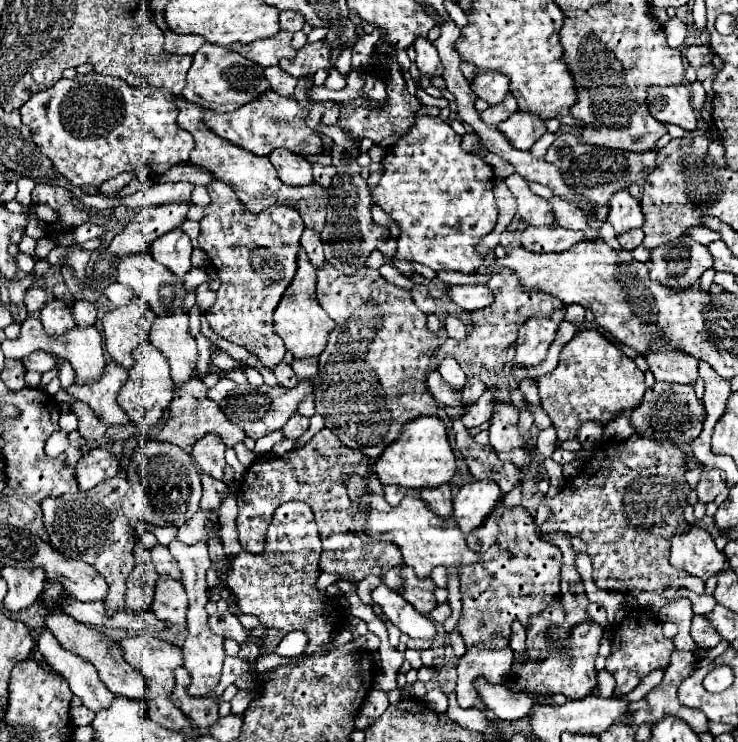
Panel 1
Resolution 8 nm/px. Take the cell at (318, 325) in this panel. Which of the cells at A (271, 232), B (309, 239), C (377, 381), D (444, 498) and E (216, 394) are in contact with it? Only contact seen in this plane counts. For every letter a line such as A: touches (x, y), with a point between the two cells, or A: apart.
A: touches (279, 302)
B: touches (309, 258)
C: touches (325, 311)
D: apart
E: apart

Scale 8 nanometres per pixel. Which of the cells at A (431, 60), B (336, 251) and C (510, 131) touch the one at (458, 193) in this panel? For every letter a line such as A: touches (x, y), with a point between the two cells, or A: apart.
A: apart
B: touches (371, 195)
C: apart

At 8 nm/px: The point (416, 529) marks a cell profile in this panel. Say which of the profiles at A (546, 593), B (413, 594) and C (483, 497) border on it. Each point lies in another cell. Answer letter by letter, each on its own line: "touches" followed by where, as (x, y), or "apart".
A: touches (473, 551)
B: touches (415, 572)
C: touches (457, 526)

